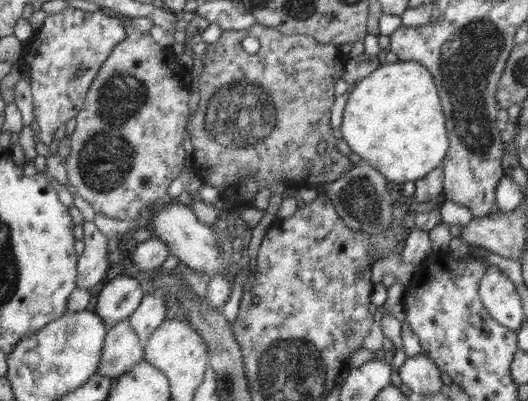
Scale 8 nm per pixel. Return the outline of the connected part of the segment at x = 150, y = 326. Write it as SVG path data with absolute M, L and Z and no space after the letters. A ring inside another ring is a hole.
M161 295L144 296L136 310L128 317L129 323L143 343L166 320L166 307Z

